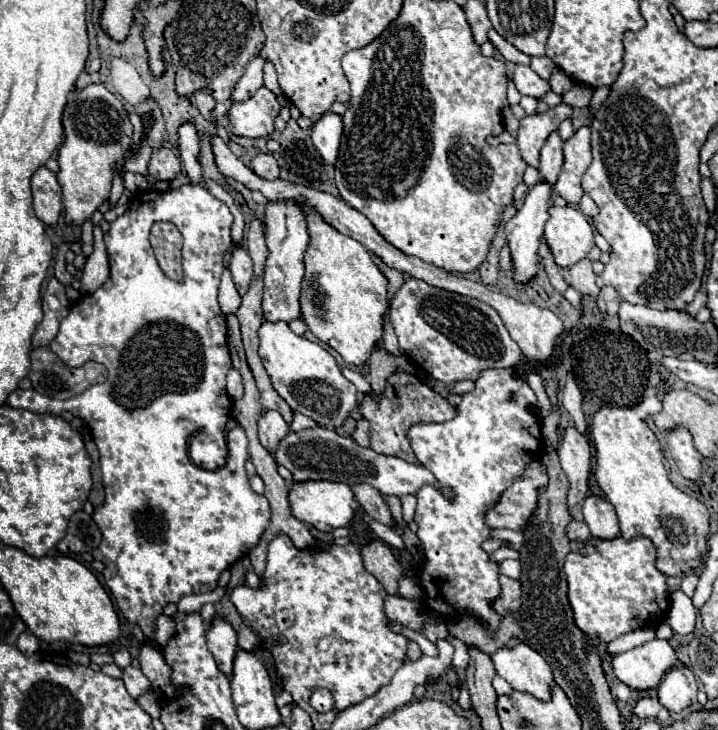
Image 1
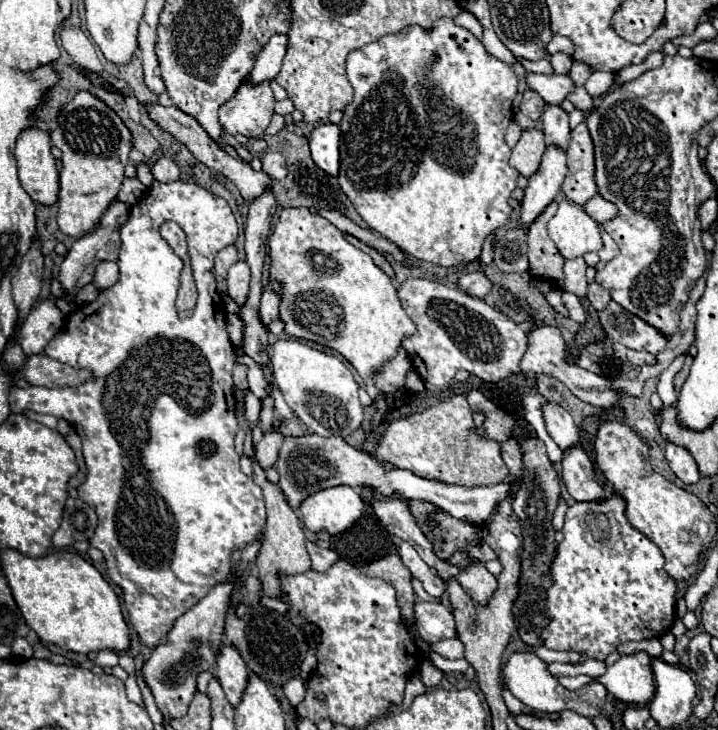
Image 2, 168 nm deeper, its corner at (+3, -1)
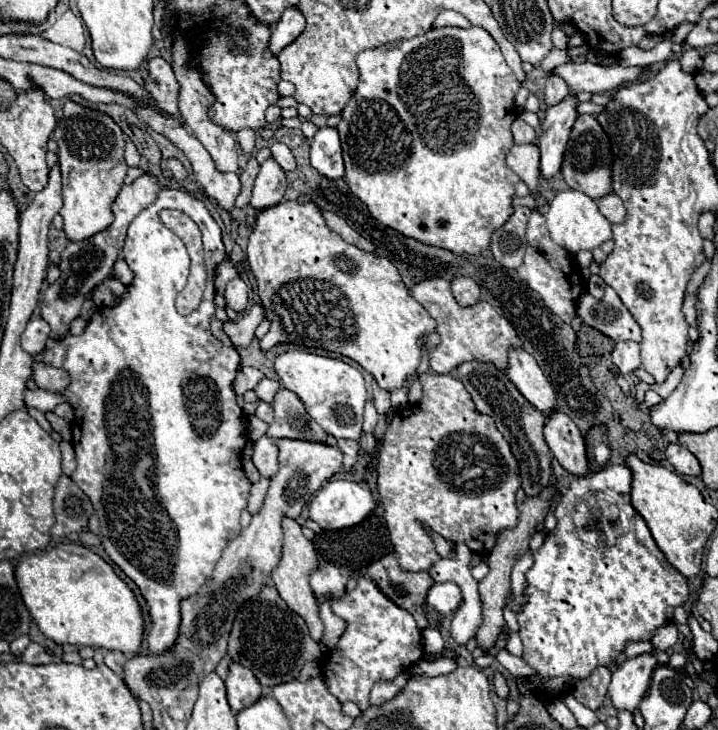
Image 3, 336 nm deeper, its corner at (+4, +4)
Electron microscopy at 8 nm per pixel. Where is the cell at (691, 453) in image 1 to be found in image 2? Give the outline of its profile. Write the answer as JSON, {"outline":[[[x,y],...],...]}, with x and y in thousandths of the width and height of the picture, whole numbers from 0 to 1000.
{"outline":[[[930,608],[930,611],[928,611],[928,630],[930,630],[936,647],[939,647],[953,663],[967,663],[967,660],[972,660],[972,655],[975,655],[972,638],[969,638],[964,622],[961,622],[955,614],[942,611],[942,608]]]}

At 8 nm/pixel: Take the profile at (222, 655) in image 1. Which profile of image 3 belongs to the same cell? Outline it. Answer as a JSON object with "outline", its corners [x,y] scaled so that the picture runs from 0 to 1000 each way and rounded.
{"outline":[[[322,905],[319,911],[313,941],[316,941],[316,960],[327,977],[355,963],[355,958],[361,958],[361,952],[366,949],[366,941],[361,938],[352,919],[327,905]]]}

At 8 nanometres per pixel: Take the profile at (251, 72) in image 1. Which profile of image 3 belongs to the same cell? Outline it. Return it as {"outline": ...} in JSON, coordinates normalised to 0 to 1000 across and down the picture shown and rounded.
{"outline":[[[400,12],[391,23],[391,29],[377,40],[377,53],[375,53],[375,70],[380,75],[389,75],[391,67],[397,67],[405,56],[411,56],[425,37],[425,26],[416,12]]]}

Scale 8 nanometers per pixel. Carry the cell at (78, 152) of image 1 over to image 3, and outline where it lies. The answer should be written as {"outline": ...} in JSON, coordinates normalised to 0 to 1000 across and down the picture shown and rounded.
{"outline":[[[93,136],[74,188],[82,199],[79,210],[88,242],[88,284],[82,295],[88,297],[96,330],[116,330],[155,308],[155,278],[177,240],[171,218],[174,182],[152,158]]]}

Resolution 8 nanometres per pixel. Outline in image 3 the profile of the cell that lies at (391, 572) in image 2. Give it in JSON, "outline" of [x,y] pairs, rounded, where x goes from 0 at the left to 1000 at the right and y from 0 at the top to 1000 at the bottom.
{"outline":[[[536,760],[533,766],[522,768],[511,788],[528,799],[528,807],[550,826],[556,826],[556,832],[572,837],[572,842],[581,851],[584,862],[595,859],[595,848],[589,842],[589,826],[595,818],[597,804],[603,801],[603,793],[592,785],[572,785],[572,782],[561,782],[556,777],[556,768],[550,760]]]}

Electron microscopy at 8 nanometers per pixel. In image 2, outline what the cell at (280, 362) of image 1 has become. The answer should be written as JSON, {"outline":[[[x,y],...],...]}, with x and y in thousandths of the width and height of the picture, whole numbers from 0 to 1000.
{"outline":[[[396,463],[382,471],[376,493],[384,529],[393,534],[398,553],[432,592],[482,600],[501,586],[507,564],[499,548],[499,526],[490,510],[468,488],[437,479],[412,463]]]}

